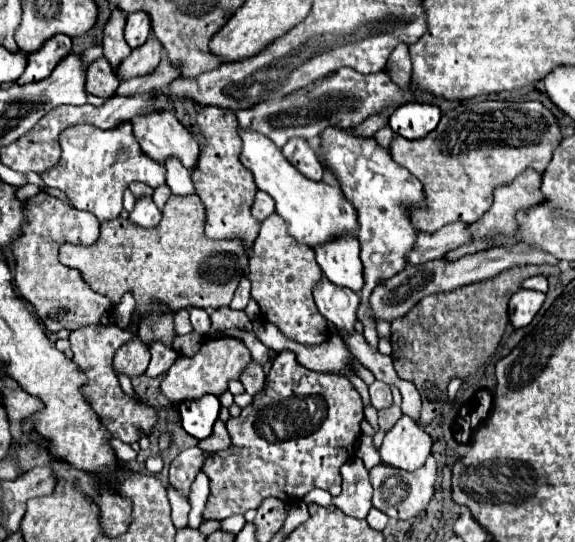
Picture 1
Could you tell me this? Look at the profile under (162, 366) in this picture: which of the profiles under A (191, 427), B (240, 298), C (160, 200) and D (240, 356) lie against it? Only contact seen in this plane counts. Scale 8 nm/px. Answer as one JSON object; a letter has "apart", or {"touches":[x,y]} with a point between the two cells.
{"A":"apart","B":"apart","C":"apart","D":{"touches":[171,365]}}

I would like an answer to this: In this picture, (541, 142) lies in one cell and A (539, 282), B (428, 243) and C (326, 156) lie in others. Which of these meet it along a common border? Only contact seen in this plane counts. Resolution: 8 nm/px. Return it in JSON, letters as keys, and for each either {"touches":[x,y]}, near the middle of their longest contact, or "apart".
{"A":"apart","B":{"touches":[445,225]},"C":{"touches":[419,180]}}

